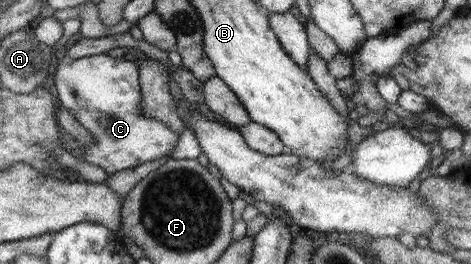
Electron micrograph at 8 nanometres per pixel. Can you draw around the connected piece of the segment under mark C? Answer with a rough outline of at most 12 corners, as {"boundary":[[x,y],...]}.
{"boundary":[[59,60],[56,97],[113,174],[172,156],[179,134],[139,109],[139,69]]}

